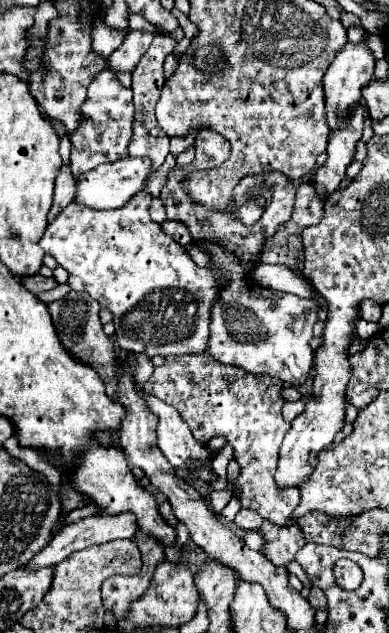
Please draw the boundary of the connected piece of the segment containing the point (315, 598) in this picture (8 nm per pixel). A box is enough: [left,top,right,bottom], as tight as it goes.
[308,587,326,611]

